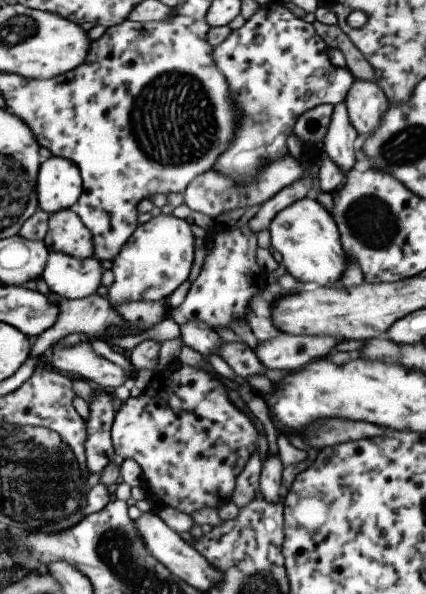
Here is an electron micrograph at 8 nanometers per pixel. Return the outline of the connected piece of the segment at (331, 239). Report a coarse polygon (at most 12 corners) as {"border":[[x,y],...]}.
{"border":[[312,195],[270,221],[283,269],[308,287],[349,265],[335,220]]}

